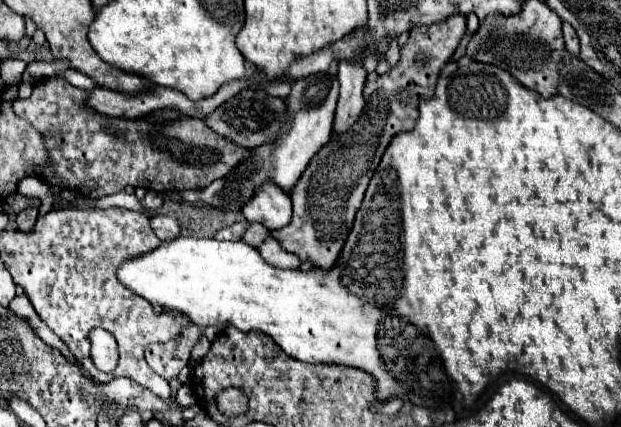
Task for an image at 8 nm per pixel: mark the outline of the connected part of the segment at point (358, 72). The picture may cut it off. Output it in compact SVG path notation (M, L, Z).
M339 61L339 73L337 73L341 93L339 103L335 111L335 131L345 131L345 127L351 127L357 121L357 115L363 111L363 85L367 79L365 67L355 67L349 61Z

